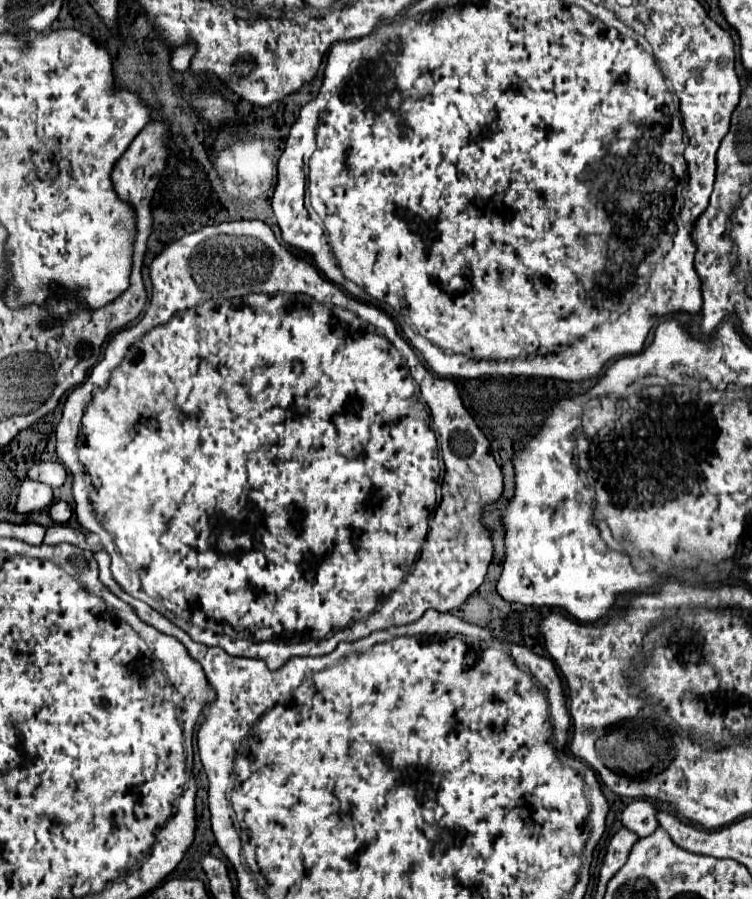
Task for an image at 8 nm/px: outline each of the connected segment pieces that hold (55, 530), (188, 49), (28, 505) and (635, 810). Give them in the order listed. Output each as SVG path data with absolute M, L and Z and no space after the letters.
M52 525L46 529L46 537L44 537L46 545L58 545L58 543L72 543L80 549L90 549L90 545L86 543L86 537L80 529L68 527L68 525Z
M192 41L180 45L180 47L172 53L172 67L174 67L176 71L188 69L188 67L190 67L190 59L194 57L194 53L196 53L196 47L194 47Z
M26 479L20 487L16 511L18 513L30 513L30 511L40 511L48 505L52 505L54 495L52 489L46 483L38 483L32 479Z
M636 799L632 801L624 813L622 813L622 823L630 831L638 833L640 837L648 837L658 829L658 807L652 801L646 799Z

